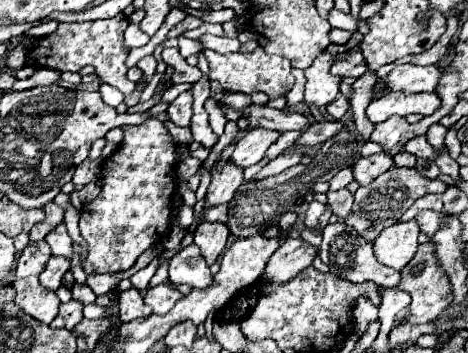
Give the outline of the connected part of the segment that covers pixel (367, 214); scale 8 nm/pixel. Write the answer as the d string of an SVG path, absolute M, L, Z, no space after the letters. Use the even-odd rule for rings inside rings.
M392 167L386 173L382 173L380 177L376 177L370 185L366 187L358 187L358 191L354 193L354 205L350 215L344 219L348 223L348 227L356 229L364 239L368 239L368 243L374 243L374 239L378 237L378 233L392 225L388 221L400 221L402 213L420 197L424 197L426 193L442 193L446 189L444 183L434 181L434 179L426 179L422 177L416 169L406 169L406 167Z

